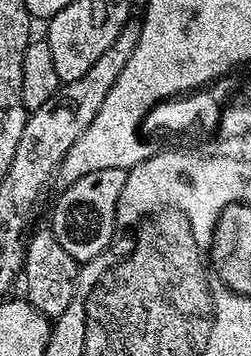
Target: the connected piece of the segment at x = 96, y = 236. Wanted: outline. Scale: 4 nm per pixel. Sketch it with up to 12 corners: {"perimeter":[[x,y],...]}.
{"perimeter":[[94,170],[52,208],[58,246],[78,262],[116,234],[127,171]]}

